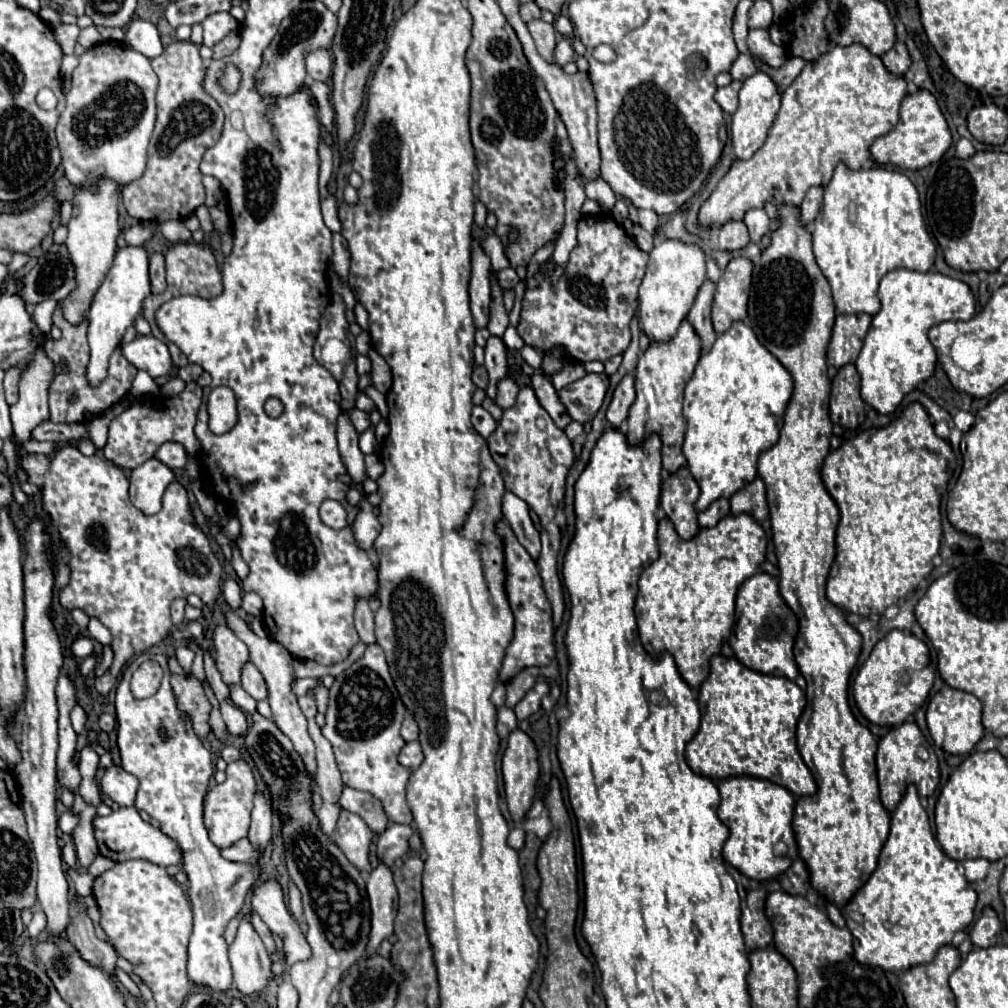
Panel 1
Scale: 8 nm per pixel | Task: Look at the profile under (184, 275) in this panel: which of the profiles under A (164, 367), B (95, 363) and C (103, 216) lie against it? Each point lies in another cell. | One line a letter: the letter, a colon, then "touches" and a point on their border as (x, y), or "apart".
A: touches (165, 345)
B: touches (142, 302)
C: apart

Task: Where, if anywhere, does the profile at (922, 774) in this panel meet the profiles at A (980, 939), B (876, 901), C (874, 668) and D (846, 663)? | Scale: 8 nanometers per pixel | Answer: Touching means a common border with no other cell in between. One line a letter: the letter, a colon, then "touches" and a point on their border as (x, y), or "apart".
A: apart
B: touches (903, 794)
C: touches (899, 724)
D: touches (878, 781)

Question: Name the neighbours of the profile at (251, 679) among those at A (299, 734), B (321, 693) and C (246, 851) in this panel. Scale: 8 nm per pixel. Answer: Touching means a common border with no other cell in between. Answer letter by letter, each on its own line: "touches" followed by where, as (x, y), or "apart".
A: touches (262, 676)
B: apart
C: apart

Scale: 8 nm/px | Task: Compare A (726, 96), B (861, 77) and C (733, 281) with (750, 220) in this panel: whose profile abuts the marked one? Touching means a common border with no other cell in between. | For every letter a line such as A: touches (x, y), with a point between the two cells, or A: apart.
A: apart
B: touches (749, 209)
C: apart

